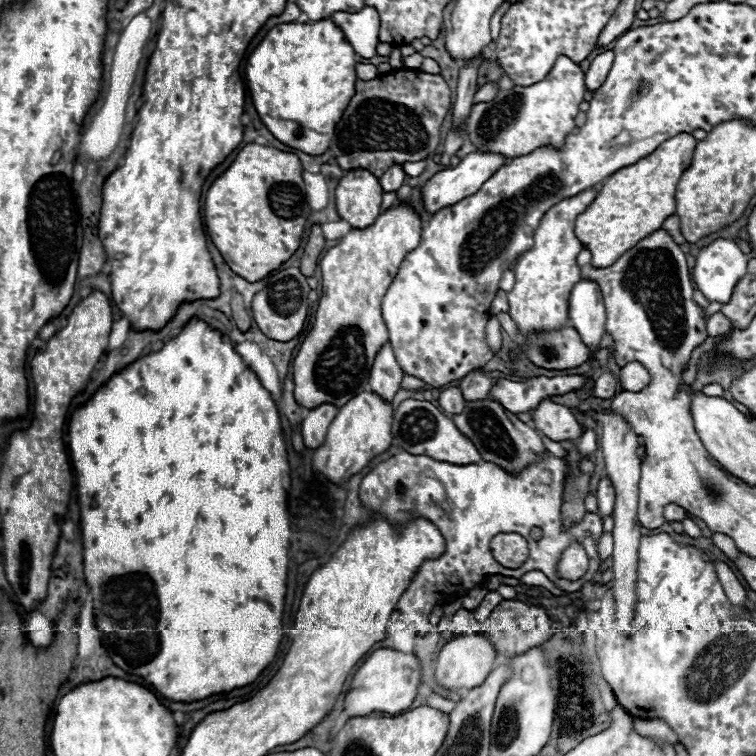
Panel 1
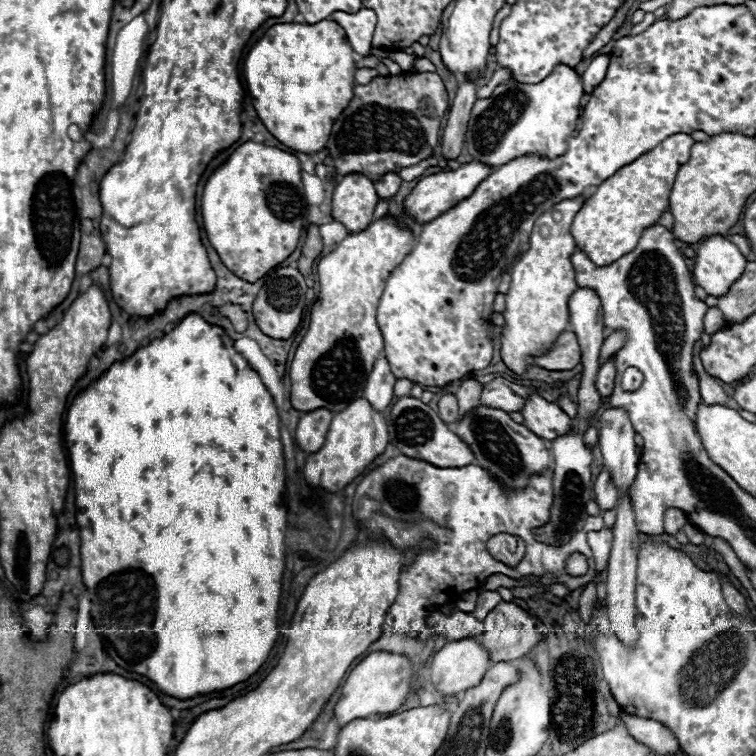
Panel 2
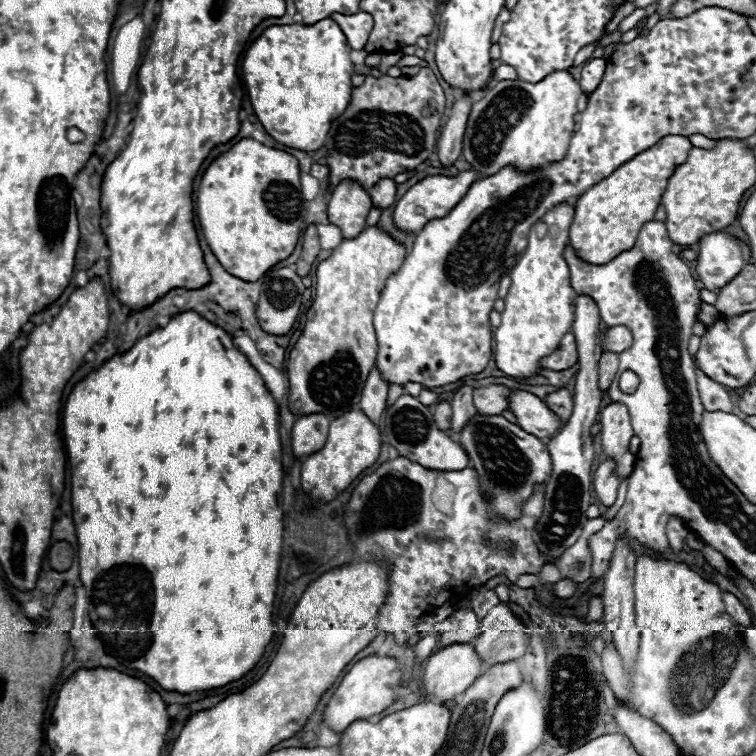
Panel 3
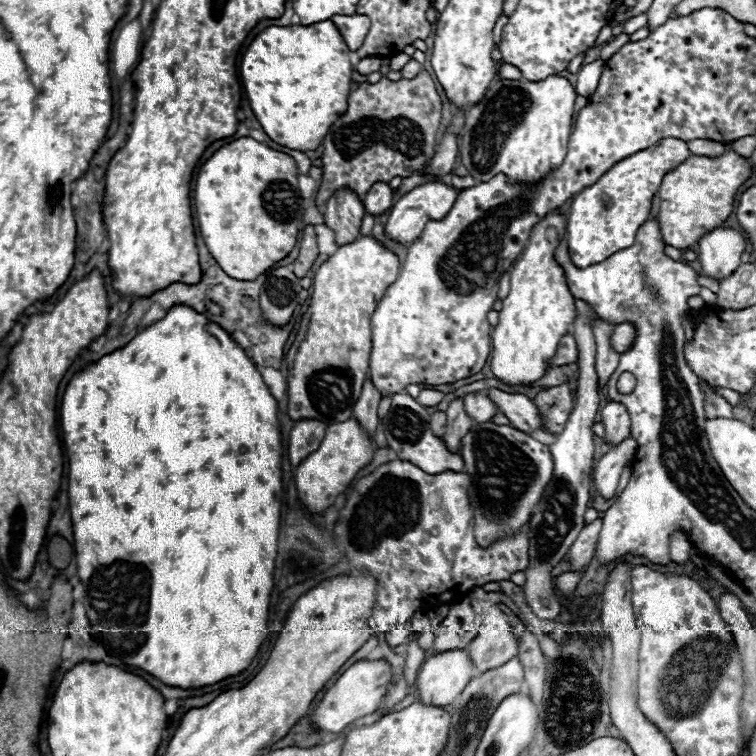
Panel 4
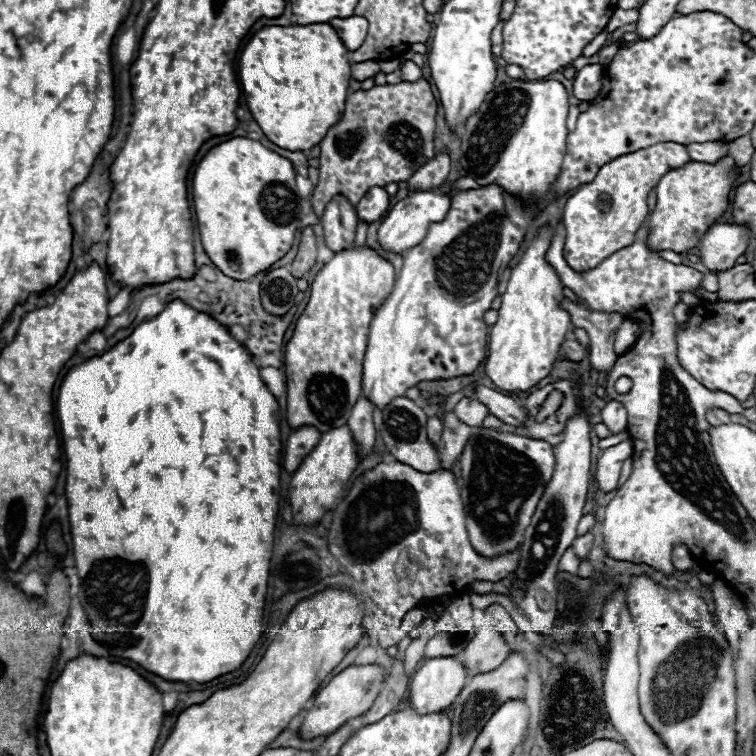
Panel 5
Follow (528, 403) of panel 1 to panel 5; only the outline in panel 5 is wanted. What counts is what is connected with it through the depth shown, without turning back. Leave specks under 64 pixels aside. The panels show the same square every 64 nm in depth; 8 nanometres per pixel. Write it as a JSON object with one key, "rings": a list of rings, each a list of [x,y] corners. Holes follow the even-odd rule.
{"rings":[[[462,398],[454,406],[454,416],[468,426],[480,426],[482,420],[488,416],[488,410],[486,410],[484,404],[480,404],[474,398]]]}

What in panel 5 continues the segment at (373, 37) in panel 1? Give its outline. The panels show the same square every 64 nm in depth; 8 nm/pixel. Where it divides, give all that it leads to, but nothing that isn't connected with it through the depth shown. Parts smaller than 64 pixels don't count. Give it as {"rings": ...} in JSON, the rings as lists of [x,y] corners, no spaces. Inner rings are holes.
{"rings":[[[348,16],[348,18],[332,18],[330,26],[338,32],[340,40],[348,50],[358,50],[366,38],[368,32],[368,20],[360,16]]]}

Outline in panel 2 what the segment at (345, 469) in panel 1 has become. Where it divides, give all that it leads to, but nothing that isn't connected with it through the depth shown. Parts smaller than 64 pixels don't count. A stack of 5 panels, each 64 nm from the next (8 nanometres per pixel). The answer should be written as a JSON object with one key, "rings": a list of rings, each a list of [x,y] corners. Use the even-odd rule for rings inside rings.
{"rings":[[[360,398],[348,404],[348,410],[342,410],[332,418],[324,446],[306,458],[304,480],[314,490],[320,488],[326,492],[340,492],[384,452],[386,444],[388,444],[388,430],[384,416],[374,412],[370,404],[364,398]]]}

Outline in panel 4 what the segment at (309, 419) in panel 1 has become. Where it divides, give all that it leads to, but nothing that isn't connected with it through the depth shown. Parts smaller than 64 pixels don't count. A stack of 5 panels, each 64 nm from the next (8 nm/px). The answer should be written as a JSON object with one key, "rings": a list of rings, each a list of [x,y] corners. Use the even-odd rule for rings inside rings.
{"rings":[[[320,420],[296,422],[288,438],[290,466],[296,468],[308,454],[312,454],[320,446],[322,438],[324,438],[324,422]]]}

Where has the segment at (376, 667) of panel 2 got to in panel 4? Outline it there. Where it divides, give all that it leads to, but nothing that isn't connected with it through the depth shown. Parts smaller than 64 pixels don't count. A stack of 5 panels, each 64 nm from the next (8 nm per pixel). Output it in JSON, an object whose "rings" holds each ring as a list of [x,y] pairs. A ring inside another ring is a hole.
{"rings":[[[360,660],[352,664],[322,696],[318,706],[314,708],[310,720],[312,726],[320,732],[332,732],[338,734],[344,730],[352,720],[362,718],[366,714],[372,714],[382,704],[382,698],[386,694],[386,686],[392,680],[392,668],[384,660]]]}

